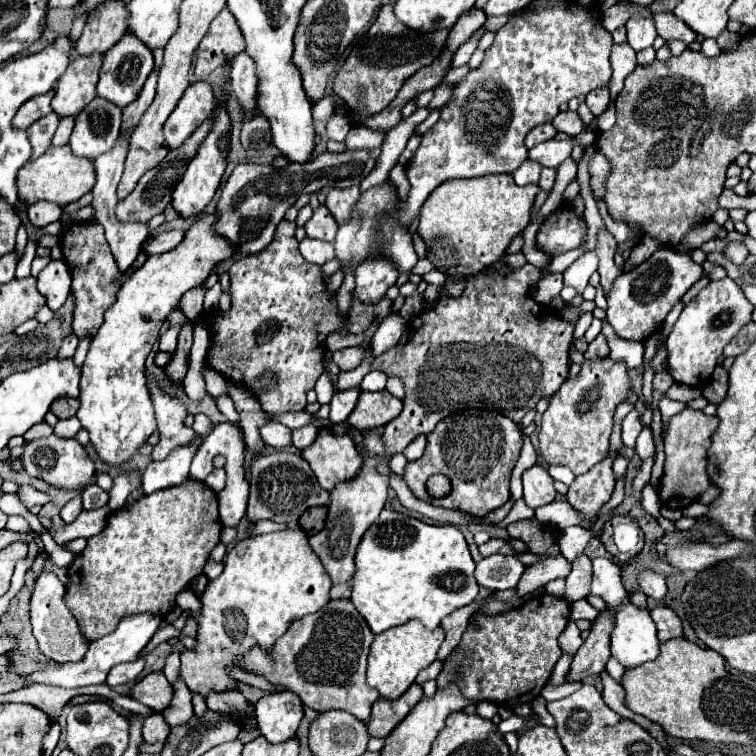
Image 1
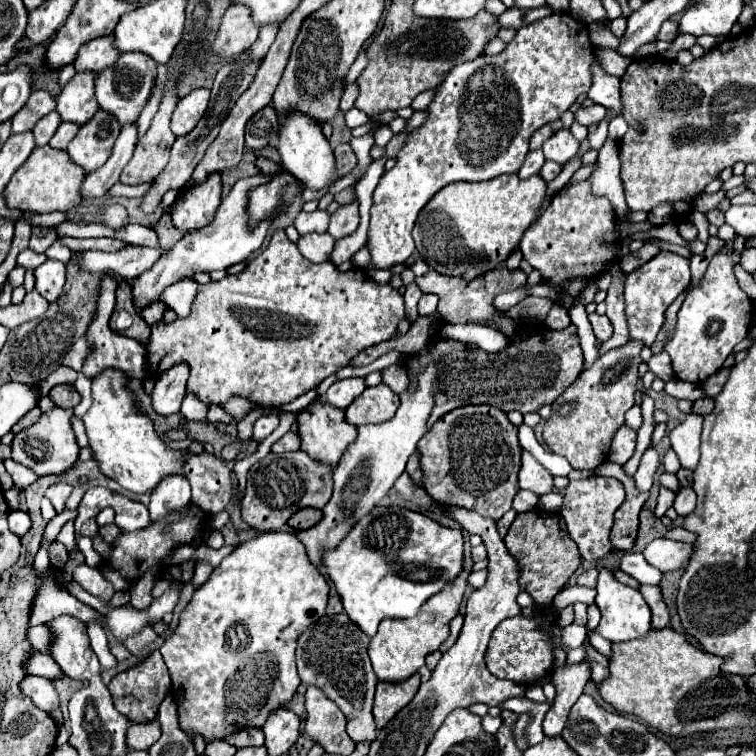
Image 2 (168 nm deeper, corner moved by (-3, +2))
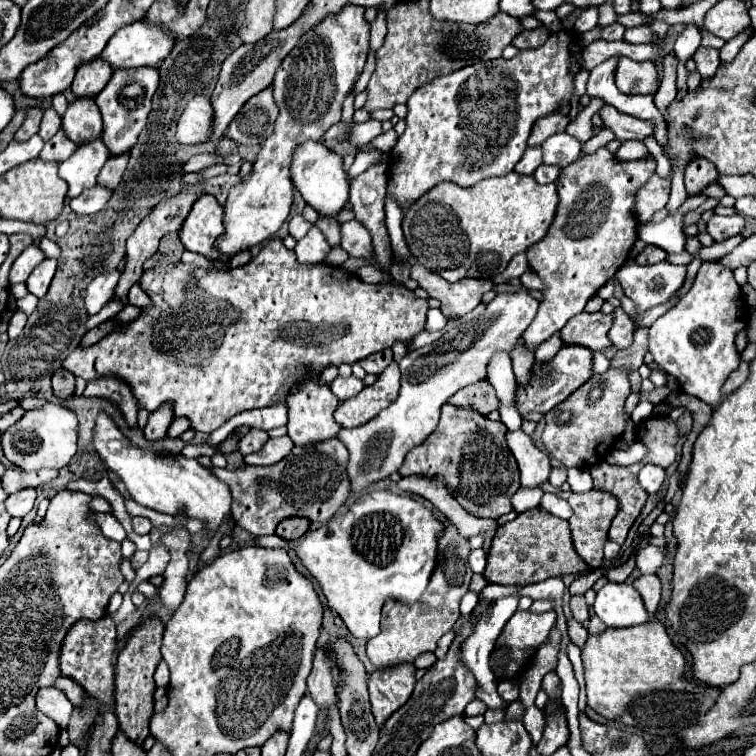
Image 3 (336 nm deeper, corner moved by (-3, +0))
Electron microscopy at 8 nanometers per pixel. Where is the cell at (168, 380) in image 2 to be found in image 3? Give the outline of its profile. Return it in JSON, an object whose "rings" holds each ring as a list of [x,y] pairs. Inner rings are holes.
{"rings":[[[157,409],[157,413],[149,415],[147,427],[143,429],[147,441],[159,441],[167,435],[167,427],[173,421],[173,413],[169,413],[169,409]]]}

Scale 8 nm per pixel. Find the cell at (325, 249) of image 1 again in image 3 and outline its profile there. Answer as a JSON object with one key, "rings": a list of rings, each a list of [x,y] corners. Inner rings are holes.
{"rings":[[[313,225],[309,229],[309,233],[301,241],[297,241],[295,255],[297,255],[299,263],[323,263],[329,249],[331,247],[327,245],[325,235],[319,231],[317,225]]]}

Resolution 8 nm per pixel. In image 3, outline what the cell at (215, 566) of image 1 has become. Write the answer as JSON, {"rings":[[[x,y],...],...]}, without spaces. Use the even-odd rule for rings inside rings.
{"rings":[[[373,491],[319,529],[307,531],[295,547],[277,535],[261,537],[257,543],[293,551],[311,577],[317,579],[327,607],[343,619],[349,633],[371,639],[379,633],[381,607],[389,597],[413,603],[423,595],[435,569],[439,533],[443,533],[443,523],[423,503],[391,491]]]}

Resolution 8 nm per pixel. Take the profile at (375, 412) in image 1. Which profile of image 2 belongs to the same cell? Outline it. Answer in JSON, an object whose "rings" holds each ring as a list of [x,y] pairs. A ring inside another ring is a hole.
{"rings":[[[367,387],[347,409],[345,419],[351,425],[365,425],[365,423],[383,423],[389,421],[395,411],[399,409],[399,397],[387,387]]]}

